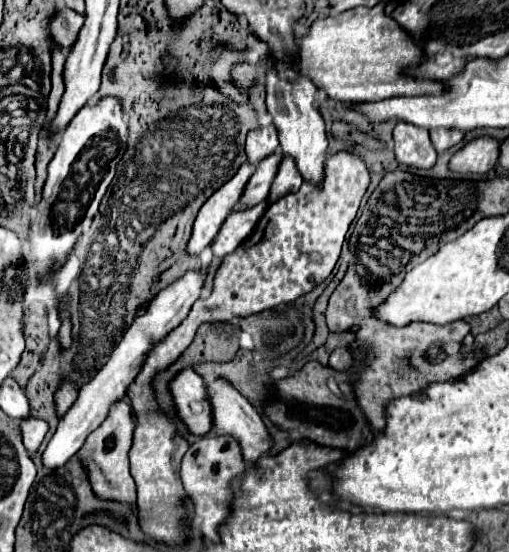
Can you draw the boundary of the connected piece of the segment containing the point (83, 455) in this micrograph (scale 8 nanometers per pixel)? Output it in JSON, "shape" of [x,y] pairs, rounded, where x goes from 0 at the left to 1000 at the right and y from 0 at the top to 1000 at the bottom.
{"shape":[[[234,725],[214,743],[210,761],[171,790],[167,804],[151,819],[151,830],[159,833],[159,841],[171,841],[175,873],[179,873],[179,884],[191,895],[191,902],[238,909],[265,924],[265,906],[269,906],[265,873],[261,873],[261,862],[253,859],[253,830],[250,830],[253,812],[257,812],[261,768],[265,764],[257,757],[257,736],[246,725]]]}

